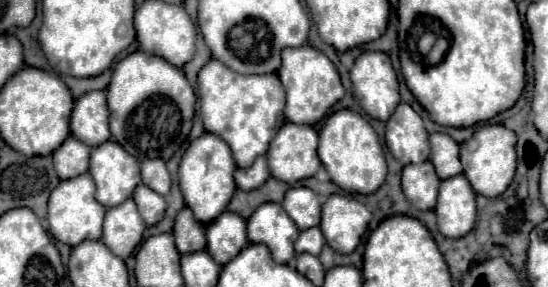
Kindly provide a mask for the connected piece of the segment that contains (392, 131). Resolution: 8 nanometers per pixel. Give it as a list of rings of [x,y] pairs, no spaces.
[[[400,102],[386,122],[386,146],[400,164],[426,162],[430,156],[428,132],[410,104]]]

